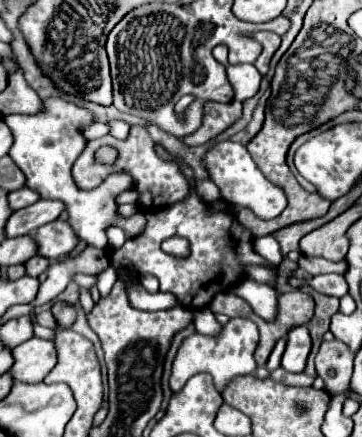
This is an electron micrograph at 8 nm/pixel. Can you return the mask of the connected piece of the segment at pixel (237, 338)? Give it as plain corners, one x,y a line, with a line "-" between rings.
231,318
221,328
221,332
215,336
203,336
199,332
193,332
191,336
187,336
183,340
183,344
179,346
179,350
175,354
171,378
169,378
171,392
179,392
185,386
185,382
189,380
189,376
193,376
197,372
209,372
213,376
219,392
223,392
227,388
229,380
237,378
237,376
253,374
257,370
257,362
253,358
255,348
257,348
257,340
259,340
257,326
247,318

